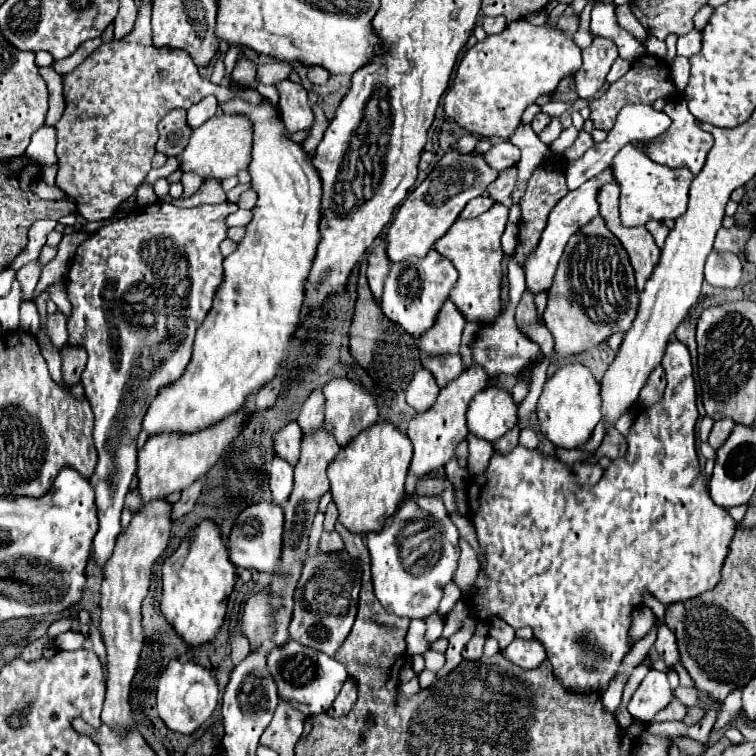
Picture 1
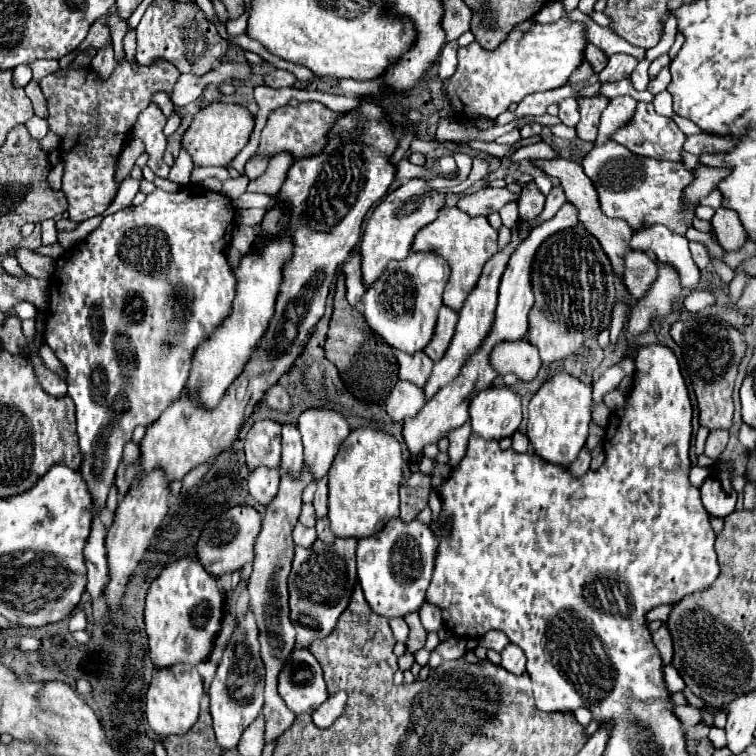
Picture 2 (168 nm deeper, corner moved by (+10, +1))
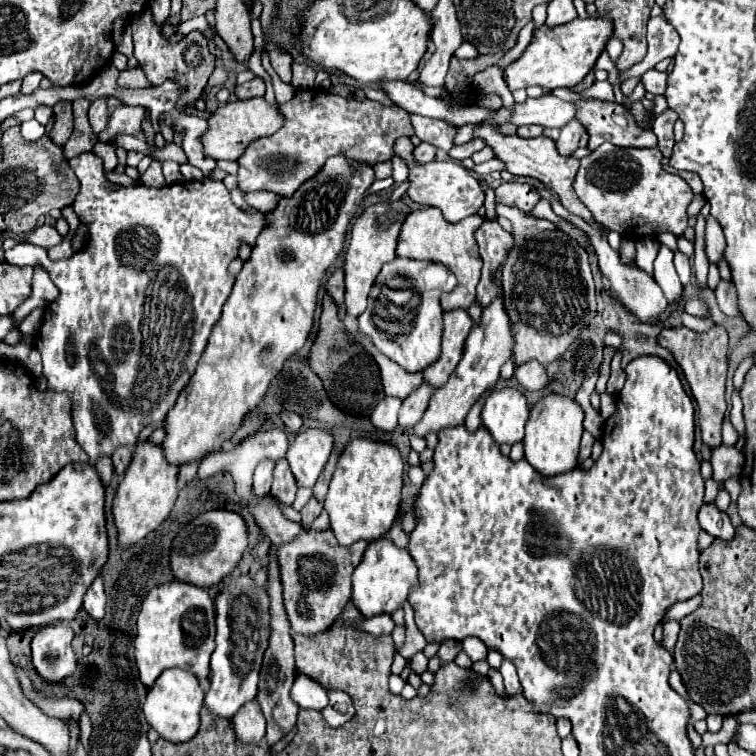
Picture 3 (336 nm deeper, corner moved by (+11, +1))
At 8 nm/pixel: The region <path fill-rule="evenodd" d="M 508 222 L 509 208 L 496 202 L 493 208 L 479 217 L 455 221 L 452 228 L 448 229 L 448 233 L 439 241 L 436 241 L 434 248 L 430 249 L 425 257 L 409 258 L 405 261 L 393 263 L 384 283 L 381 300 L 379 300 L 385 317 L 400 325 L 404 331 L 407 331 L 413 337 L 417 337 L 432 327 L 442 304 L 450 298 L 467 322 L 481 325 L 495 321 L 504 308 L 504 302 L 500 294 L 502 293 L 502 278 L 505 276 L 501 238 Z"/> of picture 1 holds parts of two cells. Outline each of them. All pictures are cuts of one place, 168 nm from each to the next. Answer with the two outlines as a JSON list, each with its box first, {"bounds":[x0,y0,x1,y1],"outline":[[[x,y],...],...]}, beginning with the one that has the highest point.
[{"bounds":[434,202,509,325],"outline":[[[496,202],[493,208],[474,219],[459,219],[443,238],[436,241],[434,248],[451,261],[458,273],[457,284],[450,290],[449,298],[467,322],[477,325],[495,321],[502,313],[502,278],[504,252],[502,234],[509,222],[509,208]]]},{"bounds":[379,248,458,337],"outline":[[[435,248],[430,249],[425,257],[409,258],[391,265],[379,300],[380,307],[387,319],[417,337],[432,327],[439,309],[449,298],[450,290],[457,284],[457,279],[458,273],[451,261]]]}]

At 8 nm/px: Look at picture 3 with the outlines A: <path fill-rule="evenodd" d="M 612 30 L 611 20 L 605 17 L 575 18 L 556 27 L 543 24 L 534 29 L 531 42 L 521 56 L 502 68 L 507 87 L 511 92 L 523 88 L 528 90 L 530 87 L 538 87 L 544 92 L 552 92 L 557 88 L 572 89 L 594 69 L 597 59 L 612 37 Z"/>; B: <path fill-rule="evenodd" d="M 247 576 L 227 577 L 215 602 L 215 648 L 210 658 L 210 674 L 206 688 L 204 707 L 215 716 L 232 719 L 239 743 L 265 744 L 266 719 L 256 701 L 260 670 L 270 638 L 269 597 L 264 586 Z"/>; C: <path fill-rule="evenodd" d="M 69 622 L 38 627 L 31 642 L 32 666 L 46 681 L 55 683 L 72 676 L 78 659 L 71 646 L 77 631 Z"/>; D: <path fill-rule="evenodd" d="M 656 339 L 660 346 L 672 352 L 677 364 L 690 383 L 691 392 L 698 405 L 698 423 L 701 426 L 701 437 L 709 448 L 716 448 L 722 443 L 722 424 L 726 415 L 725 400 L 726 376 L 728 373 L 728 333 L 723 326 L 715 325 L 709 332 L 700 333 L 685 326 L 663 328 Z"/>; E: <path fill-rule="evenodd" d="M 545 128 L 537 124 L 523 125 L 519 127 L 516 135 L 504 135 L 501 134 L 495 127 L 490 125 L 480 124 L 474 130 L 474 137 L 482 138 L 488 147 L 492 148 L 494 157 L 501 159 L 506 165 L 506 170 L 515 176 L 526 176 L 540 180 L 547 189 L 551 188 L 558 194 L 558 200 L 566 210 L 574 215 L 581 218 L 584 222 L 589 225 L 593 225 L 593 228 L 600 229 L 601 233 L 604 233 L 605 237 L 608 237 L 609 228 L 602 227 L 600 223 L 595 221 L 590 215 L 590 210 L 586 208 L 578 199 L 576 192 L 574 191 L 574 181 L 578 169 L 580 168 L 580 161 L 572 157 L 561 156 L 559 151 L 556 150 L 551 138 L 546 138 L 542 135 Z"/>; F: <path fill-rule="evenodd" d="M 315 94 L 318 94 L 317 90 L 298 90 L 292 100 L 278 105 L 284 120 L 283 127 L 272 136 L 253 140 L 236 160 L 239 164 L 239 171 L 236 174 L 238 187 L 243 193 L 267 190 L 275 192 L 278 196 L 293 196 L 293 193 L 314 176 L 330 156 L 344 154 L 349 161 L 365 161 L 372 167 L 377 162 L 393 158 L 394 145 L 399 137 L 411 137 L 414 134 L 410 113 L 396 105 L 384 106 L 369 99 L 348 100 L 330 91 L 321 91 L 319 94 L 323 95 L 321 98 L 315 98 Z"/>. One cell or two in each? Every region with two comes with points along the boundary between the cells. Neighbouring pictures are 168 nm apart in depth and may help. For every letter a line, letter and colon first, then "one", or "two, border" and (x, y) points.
A: one
B: two, border (255, 700), (250, 699), (247, 701), (232, 716), (232, 719)
C: one
D: one
E: two, border (515, 135), (525, 138), (541, 135)
F: one

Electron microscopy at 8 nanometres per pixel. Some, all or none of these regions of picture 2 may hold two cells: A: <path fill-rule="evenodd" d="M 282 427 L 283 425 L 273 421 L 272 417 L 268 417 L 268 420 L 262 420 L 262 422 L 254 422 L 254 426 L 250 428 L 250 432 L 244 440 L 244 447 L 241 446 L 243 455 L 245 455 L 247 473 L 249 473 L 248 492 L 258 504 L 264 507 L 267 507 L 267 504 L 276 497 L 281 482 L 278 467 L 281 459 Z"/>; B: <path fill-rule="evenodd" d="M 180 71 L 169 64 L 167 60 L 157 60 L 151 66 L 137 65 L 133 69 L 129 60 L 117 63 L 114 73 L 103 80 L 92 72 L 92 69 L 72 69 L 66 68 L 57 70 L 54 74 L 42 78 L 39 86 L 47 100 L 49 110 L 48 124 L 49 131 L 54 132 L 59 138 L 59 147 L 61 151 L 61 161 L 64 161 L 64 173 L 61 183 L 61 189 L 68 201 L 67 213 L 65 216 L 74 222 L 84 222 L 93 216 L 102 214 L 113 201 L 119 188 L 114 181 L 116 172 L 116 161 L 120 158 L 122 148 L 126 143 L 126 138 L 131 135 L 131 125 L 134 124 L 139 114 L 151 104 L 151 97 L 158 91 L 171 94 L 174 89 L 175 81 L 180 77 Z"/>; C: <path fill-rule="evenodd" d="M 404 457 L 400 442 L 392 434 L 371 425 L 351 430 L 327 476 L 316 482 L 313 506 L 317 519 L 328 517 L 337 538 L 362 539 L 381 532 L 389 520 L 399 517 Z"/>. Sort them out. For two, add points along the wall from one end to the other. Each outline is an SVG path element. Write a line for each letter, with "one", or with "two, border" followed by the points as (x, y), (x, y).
A: two, border (277, 468), (275, 466), (260, 465), (249, 473)
B: one
C: two, border (327, 476), (328, 496), (327, 516)

